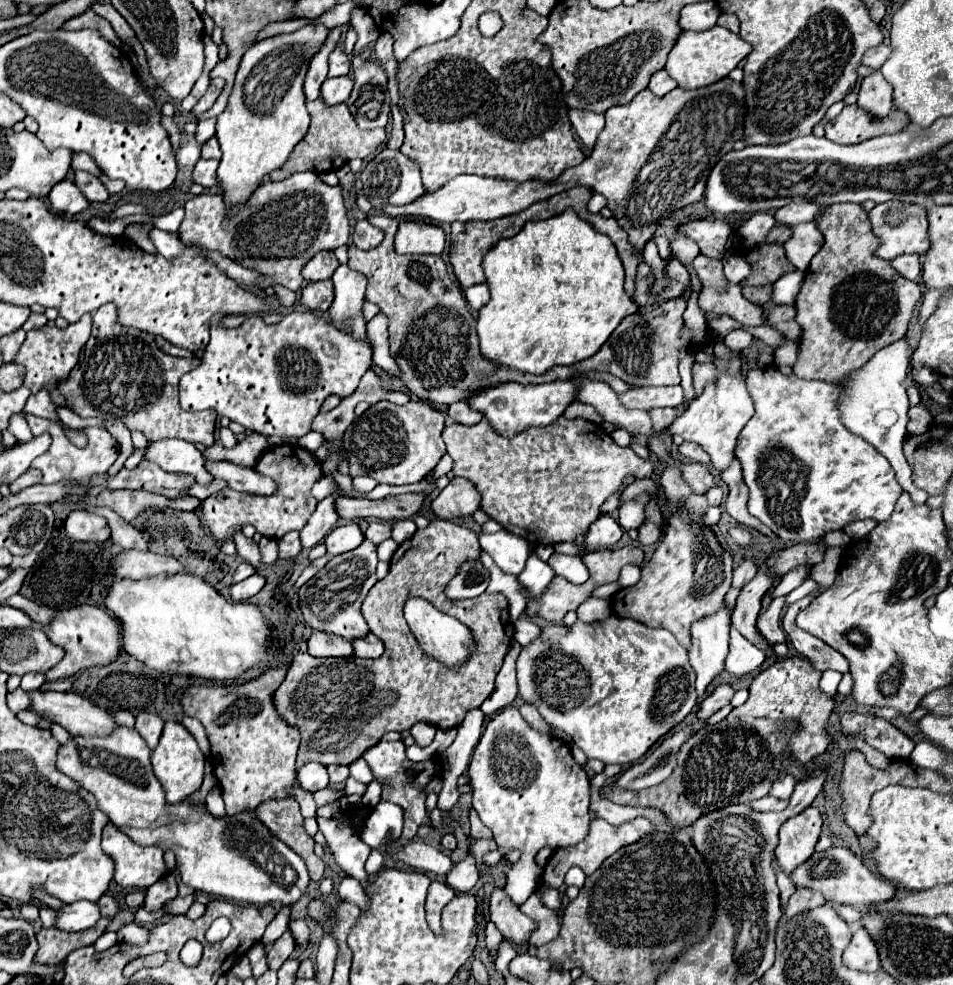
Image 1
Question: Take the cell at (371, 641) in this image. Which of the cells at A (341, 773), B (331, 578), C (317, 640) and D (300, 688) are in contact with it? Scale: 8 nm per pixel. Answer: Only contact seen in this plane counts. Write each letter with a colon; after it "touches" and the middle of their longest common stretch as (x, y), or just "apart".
A: apart
B: touches (361, 637)
C: touches (352, 647)
D: touches (380, 641)

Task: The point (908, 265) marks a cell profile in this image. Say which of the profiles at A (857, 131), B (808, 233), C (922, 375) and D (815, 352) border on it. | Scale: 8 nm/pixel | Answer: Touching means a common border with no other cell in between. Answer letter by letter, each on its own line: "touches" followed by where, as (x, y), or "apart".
A: apart
B: apart
C: apart
D: touches (899, 273)

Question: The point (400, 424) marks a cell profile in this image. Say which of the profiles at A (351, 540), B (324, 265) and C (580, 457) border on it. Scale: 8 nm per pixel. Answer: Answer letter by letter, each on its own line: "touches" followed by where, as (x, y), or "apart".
A: apart
B: apart
C: touches (442, 437)

